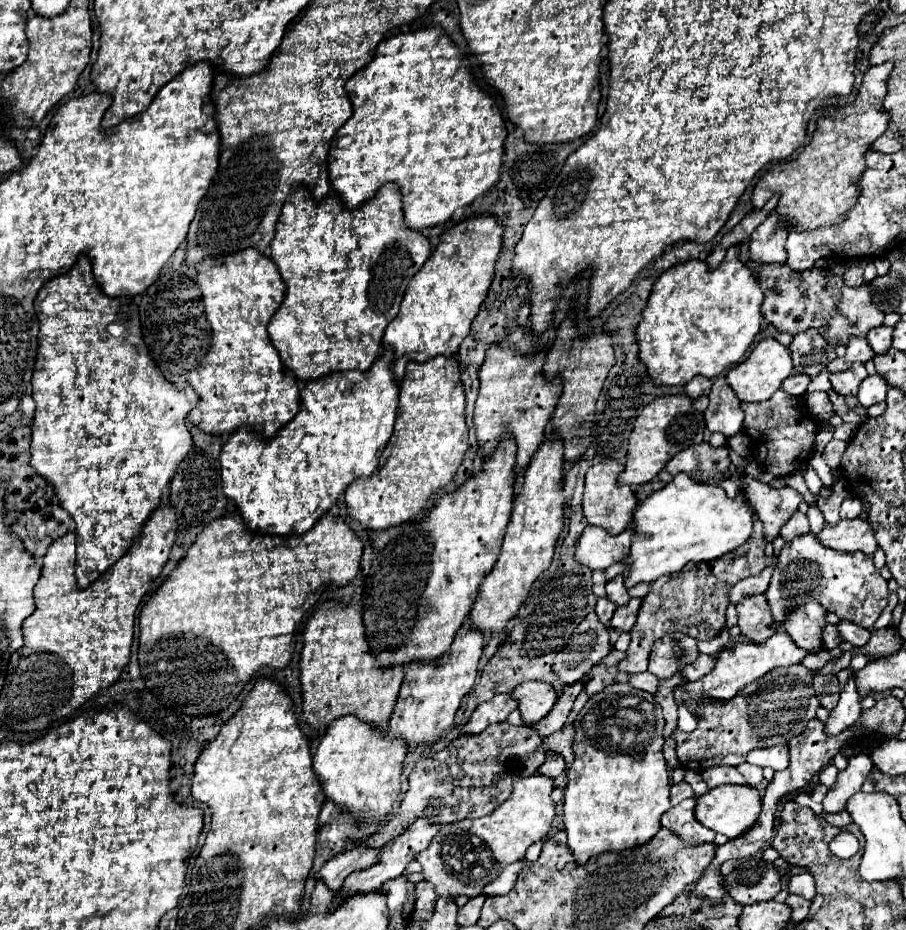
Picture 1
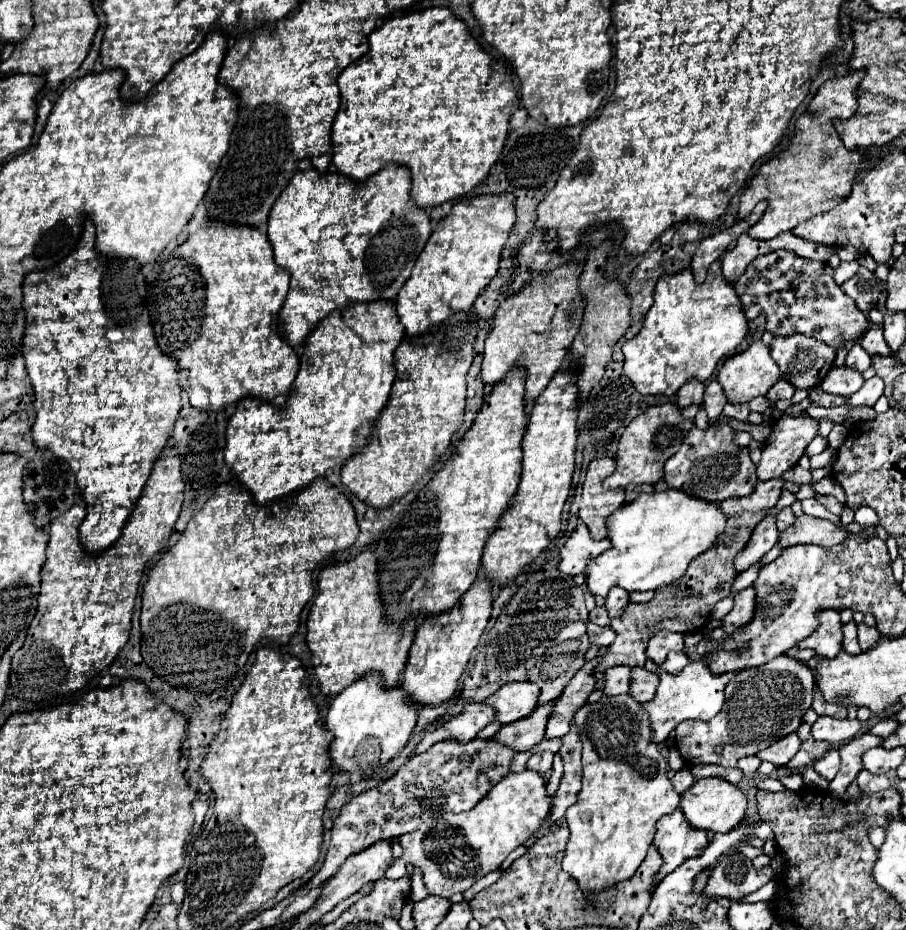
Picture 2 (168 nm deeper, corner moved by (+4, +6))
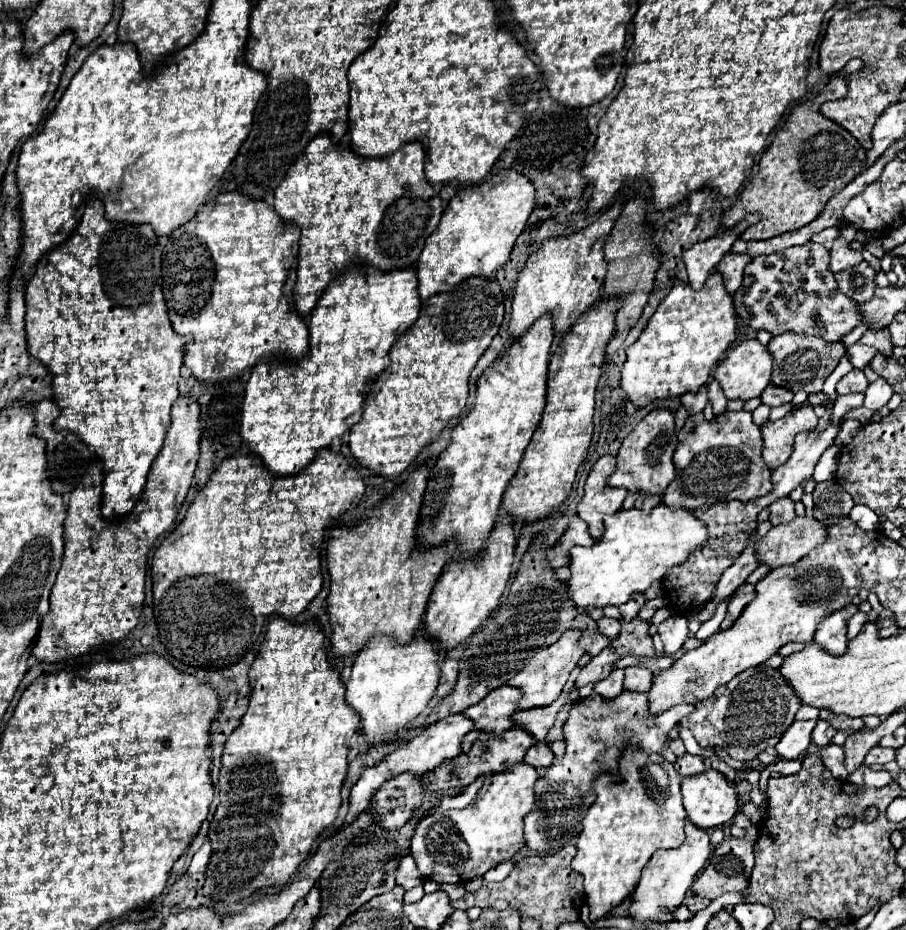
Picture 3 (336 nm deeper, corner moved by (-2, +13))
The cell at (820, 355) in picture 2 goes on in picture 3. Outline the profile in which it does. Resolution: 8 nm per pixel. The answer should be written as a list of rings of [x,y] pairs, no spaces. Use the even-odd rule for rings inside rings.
[[[781,333],[771,339],[767,349],[773,355],[773,385],[781,385],[785,389],[791,389],[793,393],[797,391],[807,391],[807,393],[819,393],[823,389],[825,379],[833,373],[837,367],[841,355],[845,353],[845,345],[839,343],[827,343],[821,337],[811,337],[811,335],[797,335],[797,333]]]

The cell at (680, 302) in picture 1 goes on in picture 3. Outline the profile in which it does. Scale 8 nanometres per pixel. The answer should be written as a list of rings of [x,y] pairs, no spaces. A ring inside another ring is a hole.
[[[713,273],[705,287],[695,291],[689,283],[675,283],[673,289],[667,293],[667,297],[657,307],[655,315],[649,319],[647,327],[639,335],[639,339],[627,347],[627,361],[621,371],[621,387],[629,401],[633,401],[637,407],[645,407],[653,399],[665,399],[683,395],[687,391],[697,391],[701,385],[705,385],[717,367],[717,361],[721,355],[729,349],[729,345],[737,337],[737,321],[735,321],[735,309],[733,309],[733,297],[725,291],[721,273]]]

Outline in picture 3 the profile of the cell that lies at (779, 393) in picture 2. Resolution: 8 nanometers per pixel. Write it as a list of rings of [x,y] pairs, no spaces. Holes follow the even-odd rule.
[[[769,385],[765,387],[765,391],[761,393],[761,399],[765,405],[769,407],[777,407],[777,405],[783,405],[783,403],[789,403],[793,399],[793,393],[789,393],[789,389],[781,389],[777,385]]]

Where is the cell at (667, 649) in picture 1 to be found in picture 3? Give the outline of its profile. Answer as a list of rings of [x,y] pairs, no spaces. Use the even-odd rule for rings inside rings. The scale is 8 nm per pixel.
[[[671,615],[659,625],[659,637],[663,641],[667,655],[675,655],[683,647],[687,635],[689,635],[687,617],[683,615]]]

